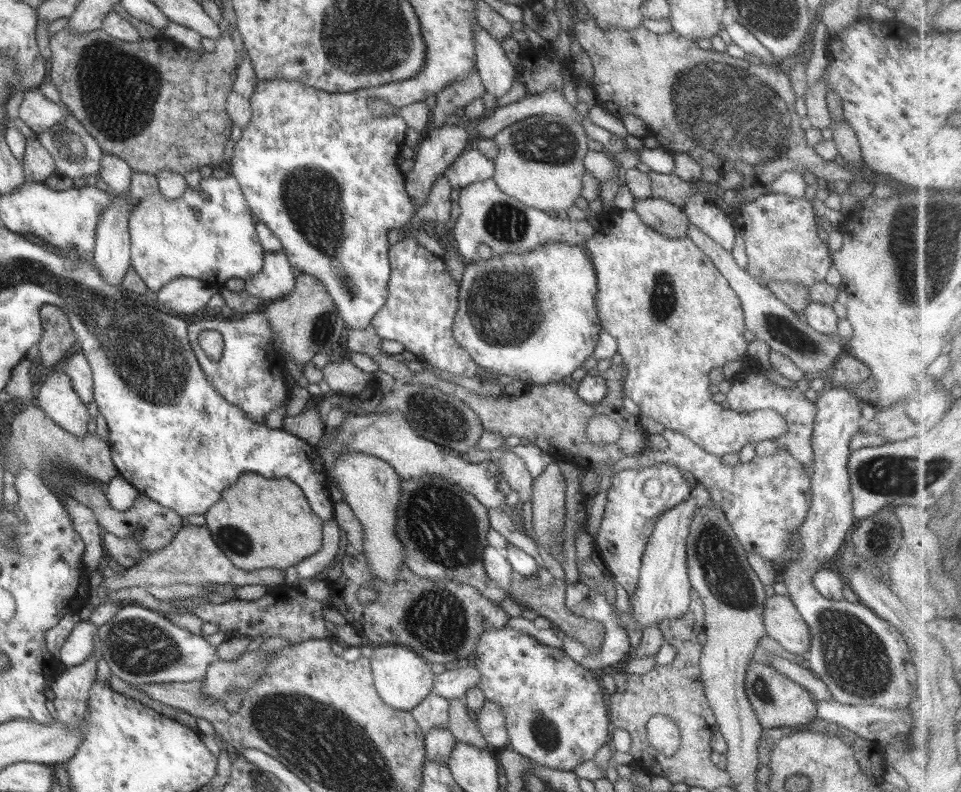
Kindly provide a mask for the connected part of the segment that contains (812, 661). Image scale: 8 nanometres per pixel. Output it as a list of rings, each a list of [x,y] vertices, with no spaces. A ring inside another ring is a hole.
[[[833,387],[818,395],[811,438],[815,454],[811,476],[812,497],[807,516],[798,530],[801,542],[799,550],[782,576],[789,590],[788,597],[811,630],[806,667],[822,679],[833,698],[842,704],[896,710],[908,707],[912,702],[916,674],[913,653],[902,634],[864,603],[826,598],[812,582],[814,574],[835,556],[839,546],[848,540],[853,527],[857,525],[852,511],[848,467],[852,451],[850,440],[860,430],[863,421],[860,401],[861,398],[849,388]]]

